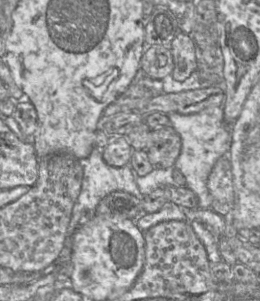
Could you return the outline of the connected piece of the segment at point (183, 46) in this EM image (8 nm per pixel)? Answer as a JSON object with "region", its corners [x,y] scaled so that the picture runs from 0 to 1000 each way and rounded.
{"region":[[[688,106],[650,159],[669,213],[658,252],[700,272],[758,236],[754,150],[731,116]]]}

